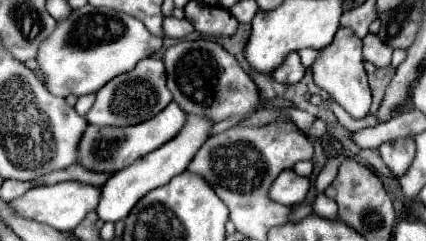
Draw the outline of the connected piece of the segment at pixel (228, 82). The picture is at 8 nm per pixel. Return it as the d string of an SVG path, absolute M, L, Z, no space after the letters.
M210 38L182 40L166 48L162 60L166 66L168 90L186 114L198 114L220 122L228 116L248 116L260 104L260 92L252 78L228 50Z

